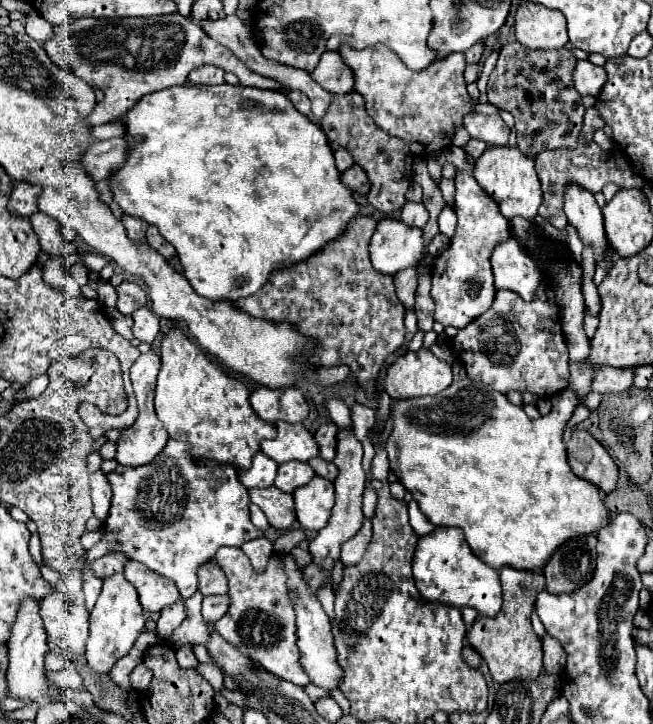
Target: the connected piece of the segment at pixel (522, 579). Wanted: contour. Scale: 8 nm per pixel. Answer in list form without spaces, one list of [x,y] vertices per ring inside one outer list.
[[[506,567],[500,571],[504,605],[496,617],[478,617],[468,631],[468,643],[484,657],[490,667],[492,679],[502,685],[514,679],[538,679],[544,671],[542,667],[542,641],[532,631],[530,613],[534,609],[536,595],[544,589],[542,571],[520,571]]]

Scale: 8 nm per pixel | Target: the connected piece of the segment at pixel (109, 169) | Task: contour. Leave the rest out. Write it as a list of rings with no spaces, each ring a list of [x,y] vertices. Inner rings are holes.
[[[126,137],[106,139],[86,151],[82,165],[86,165],[86,171],[90,173],[90,177],[94,177],[94,181],[102,181],[114,175],[126,163],[128,151],[130,143],[126,141]]]

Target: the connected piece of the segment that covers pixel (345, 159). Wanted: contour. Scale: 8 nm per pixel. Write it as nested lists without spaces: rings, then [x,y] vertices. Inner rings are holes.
[[[336,149],[334,151],[334,157],[336,157],[336,163],[338,163],[338,169],[340,171],[346,171],[350,165],[354,165],[354,159],[350,157],[350,153],[348,153],[348,149]]]

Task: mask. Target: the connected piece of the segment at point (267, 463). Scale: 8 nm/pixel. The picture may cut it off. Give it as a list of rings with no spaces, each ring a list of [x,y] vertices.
[[[258,453],[252,461],[252,467],[246,471],[238,471],[240,481],[252,489],[252,487],[272,487],[278,473],[278,463],[262,453]]]

